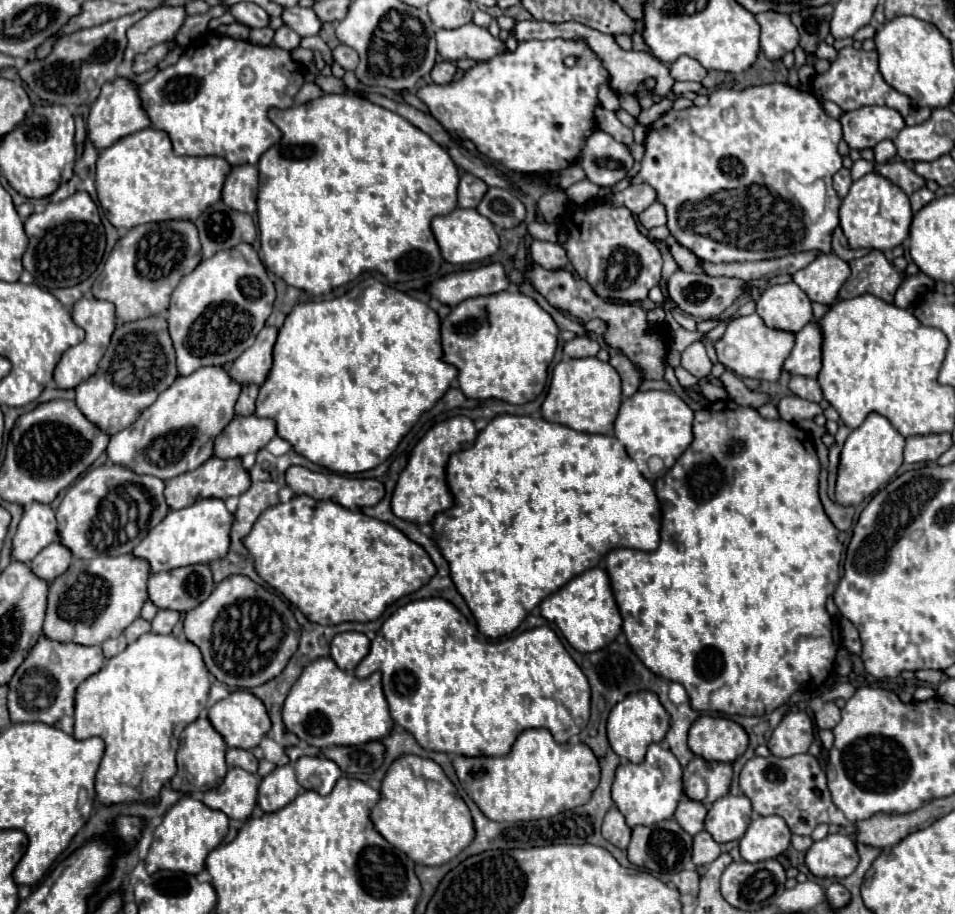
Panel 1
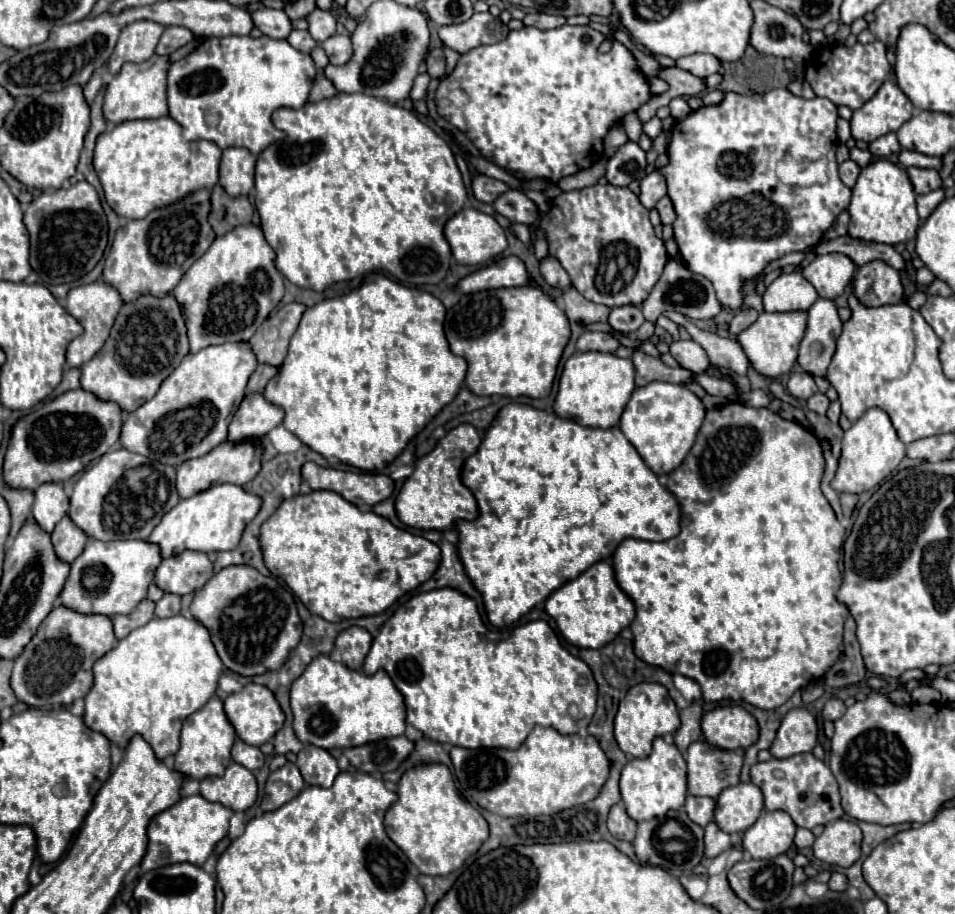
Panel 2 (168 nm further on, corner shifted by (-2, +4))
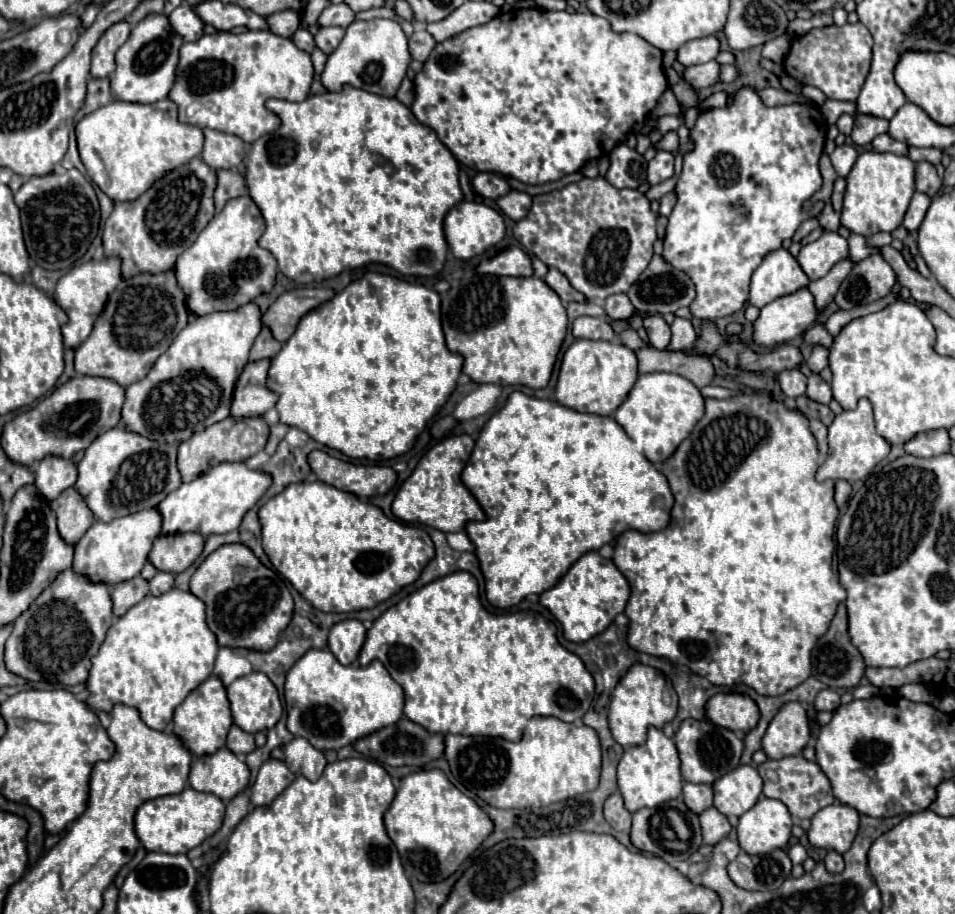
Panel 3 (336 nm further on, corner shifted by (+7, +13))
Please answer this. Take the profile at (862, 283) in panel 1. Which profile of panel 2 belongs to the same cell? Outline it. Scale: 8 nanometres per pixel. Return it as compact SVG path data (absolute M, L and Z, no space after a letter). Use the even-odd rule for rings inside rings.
M871 261L857 269L855 297L865 307L895 305L903 299L903 283L899 271L891 269L883 261Z

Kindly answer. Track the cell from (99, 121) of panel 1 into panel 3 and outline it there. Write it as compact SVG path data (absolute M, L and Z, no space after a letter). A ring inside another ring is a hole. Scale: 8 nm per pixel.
M148 14L142 22L132 28L130 38L116 52L116 70L110 78L110 90L116 100L152 104L168 98L174 84L174 70L178 64L178 50L182 38L172 32L168 18L162 14Z

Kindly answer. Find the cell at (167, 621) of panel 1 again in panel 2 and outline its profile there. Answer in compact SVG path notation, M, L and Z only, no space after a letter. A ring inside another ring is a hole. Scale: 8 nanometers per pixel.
M165 593L155 607L155 615L157 617L173 617L175 613L179 613L181 607L181 597L173 595L173 593Z

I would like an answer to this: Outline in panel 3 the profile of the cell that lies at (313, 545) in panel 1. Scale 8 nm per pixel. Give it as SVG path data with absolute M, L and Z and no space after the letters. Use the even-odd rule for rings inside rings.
M318 480L290 484L260 508L258 518L262 524L262 548L272 566L322 612L374 608L378 602L394 596L400 588L412 584L420 576L422 568L434 558L434 544L428 532L390 520L378 506Z

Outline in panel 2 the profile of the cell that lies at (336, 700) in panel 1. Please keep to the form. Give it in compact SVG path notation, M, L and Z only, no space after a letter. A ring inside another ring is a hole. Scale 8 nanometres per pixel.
M327 655L315 657L303 675L291 685L291 711L293 729L301 743L311 743L321 749L349 749L371 741L397 737L405 733L405 703L399 689L393 685L391 677L379 669L375 675L365 675L363 671L351 671L343 663L331 661Z

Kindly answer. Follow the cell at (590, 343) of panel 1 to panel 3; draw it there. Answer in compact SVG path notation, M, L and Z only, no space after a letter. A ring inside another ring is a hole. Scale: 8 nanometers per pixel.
M580 316L572 324L574 338L586 338L586 340L606 340L614 342L616 334L612 326L604 318L592 318L592 316Z

